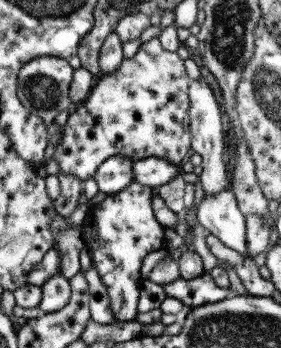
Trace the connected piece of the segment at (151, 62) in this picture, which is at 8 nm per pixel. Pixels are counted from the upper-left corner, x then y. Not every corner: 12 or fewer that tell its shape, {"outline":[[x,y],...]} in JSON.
{"outline":[[158,38],[96,77],[49,161],[191,153],[182,60]]}

